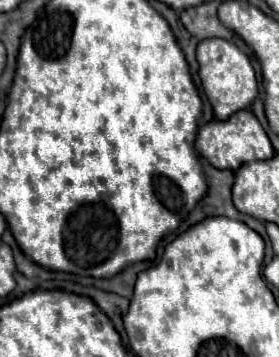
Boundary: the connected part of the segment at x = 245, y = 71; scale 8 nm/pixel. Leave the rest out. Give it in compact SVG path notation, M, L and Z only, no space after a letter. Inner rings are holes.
M221 38L203 40L197 46L197 62L199 62L199 78L203 92L207 94L217 120L227 120L233 112L239 112L253 104L257 96L255 70L249 58L235 44Z

